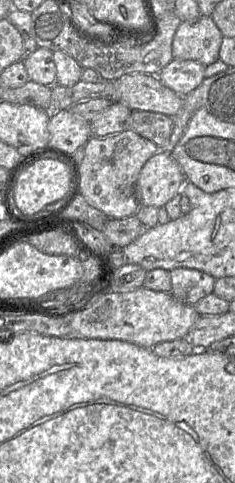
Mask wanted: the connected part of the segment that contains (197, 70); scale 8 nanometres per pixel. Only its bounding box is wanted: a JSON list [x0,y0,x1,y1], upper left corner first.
[157,59,206,96]

